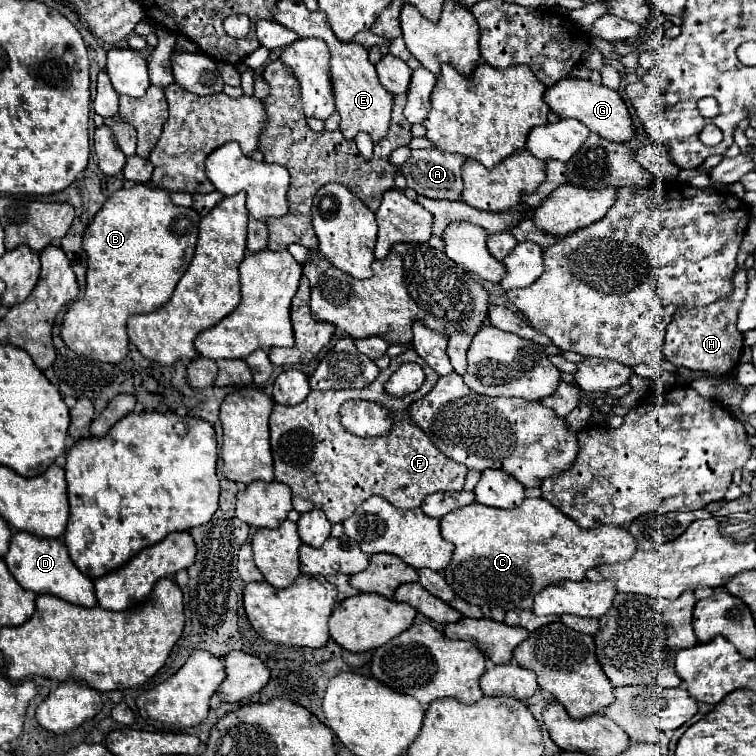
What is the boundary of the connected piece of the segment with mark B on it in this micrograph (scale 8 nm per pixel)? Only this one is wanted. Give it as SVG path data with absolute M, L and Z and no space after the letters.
M134 184L130 188L116 190L94 216L84 234L84 250L88 254L88 276L84 298L72 302L70 310L62 322L62 340L76 354L118 364L128 354L128 334L126 322L136 314L150 314L162 308L184 272L190 266L190 260L196 250L200 214L194 208L176 206L170 200L170 192L164 188L154 188L152 184Z

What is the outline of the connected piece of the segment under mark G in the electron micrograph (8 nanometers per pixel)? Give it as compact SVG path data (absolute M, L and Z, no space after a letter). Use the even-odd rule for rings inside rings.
M566 78L550 86L546 90L544 100L552 108L552 112L556 112L560 118L576 118L582 124L586 124L590 132L596 132L606 140L628 142L634 138L634 124L628 106L624 104L622 96L616 90L610 90L604 84L594 84L590 80L580 80L580 78Z

